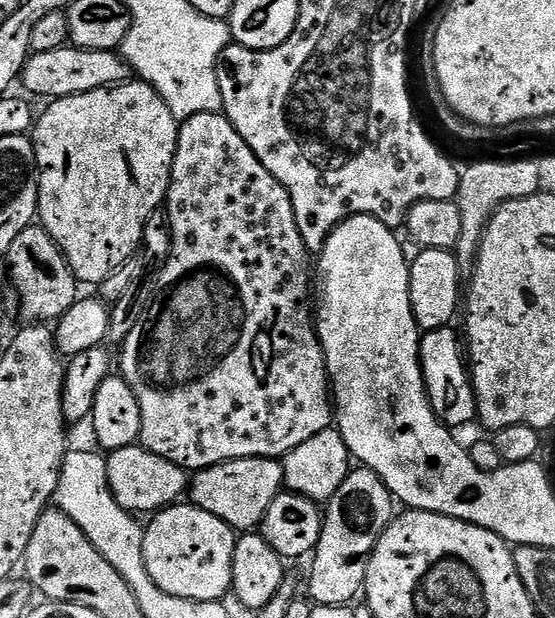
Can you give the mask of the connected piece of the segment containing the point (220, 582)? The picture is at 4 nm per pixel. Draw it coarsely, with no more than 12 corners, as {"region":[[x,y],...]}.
{"region":[[192,503],[144,526],[147,575],[224,602],[238,534]]}

